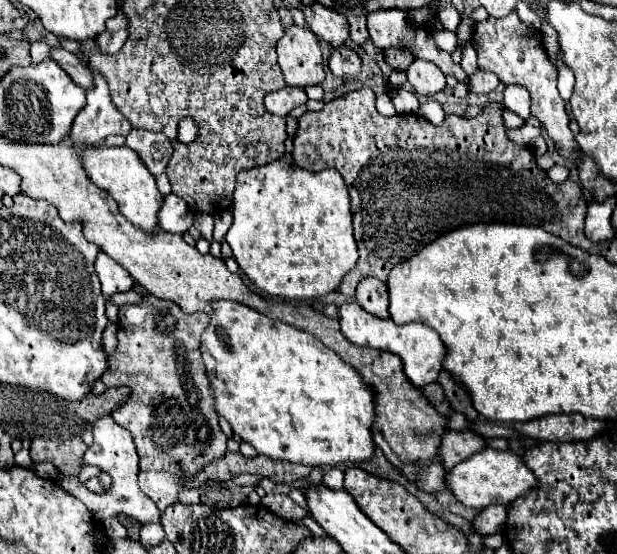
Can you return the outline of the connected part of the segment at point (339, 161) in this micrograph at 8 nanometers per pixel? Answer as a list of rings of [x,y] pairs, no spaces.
[[[361,88],[361,90],[353,90],[349,92],[347,96],[343,98],[335,98],[335,100],[329,100],[325,102],[323,110],[319,112],[305,112],[301,118],[299,118],[299,128],[297,128],[297,134],[293,138],[293,160],[297,162],[297,166],[305,168],[305,170],[311,170],[311,172],[319,172],[323,168],[333,168],[343,176],[347,188],[349,188],[349,196],[351,196],[351,214],[353,214],[353,228],[355,228],[355,240],[357,240],[357,246],[359,246],[359,260],[355,264],[355,268],[351,272],[347,272],[343,276],[343,282],[339,286],[339,292],[345,294],[345,296],[353,296],[355,294],[355,288],[357,284],[361,282],[361,278],[367,278],[367,276],[373,276],[381,282],[387,280],[389,272],[393,266],[397,266],[399,262],[407,260],[409,256],[413,256],[415,252],[419,252],[423,246],[427,246],[429,242],[433,242],[435,238],[439,238],[441,234],[445,232],[451,232],[459,226],[467,226],[467,224],[475,224],[475,222],[511,222],[511,224],[525,224],[525,226],[541,226],[543,230],[563,238],[565,242],[581,248],[581,250],[587,250],[587,252],[595,252],[593,248],[593,242],[585,236],[583,228],[585,228],[585,214],[587,214],[587,200],[583,196],[583,190],[579,184],[571,182],[571,180],[565,180],[563,184],[555,184],[549,180],[547,172],[537,168],[537,162],[535,162],[535,152],[529,150],[529,146],[521,146],[521,144],[515,144],[509,140],[507,136],[507,128],[503,124],[503,110],[505,106],[499,104],[499,102],[489,102],[483,106],[483,112],[475,118],[465,118],[465,116],[445,116],[443,124],[441,126],[433,126],[429,120],[425,118],[419,118],[415,114],[397,114],[397,116],[381,116],[377,110],[375,110],[375,94],[371,88]]]

